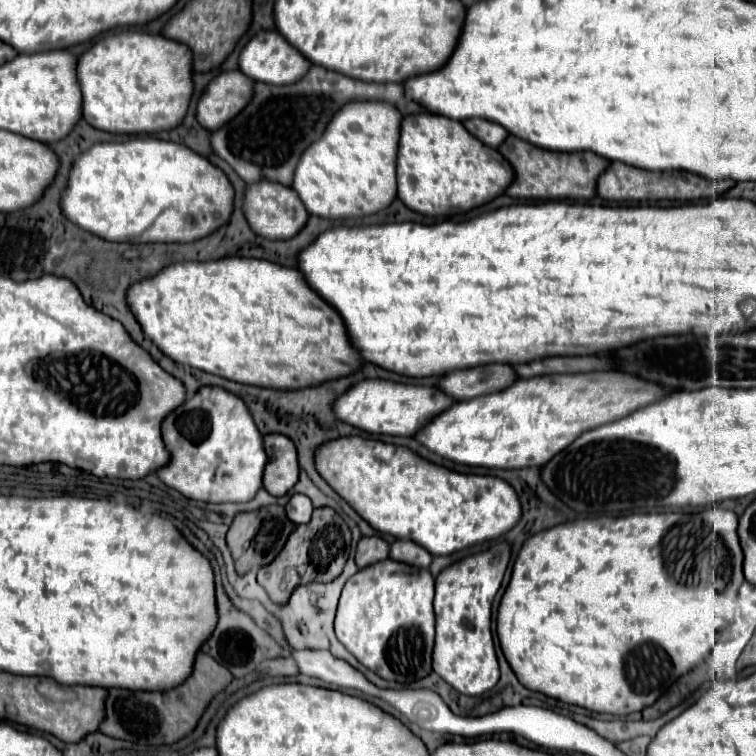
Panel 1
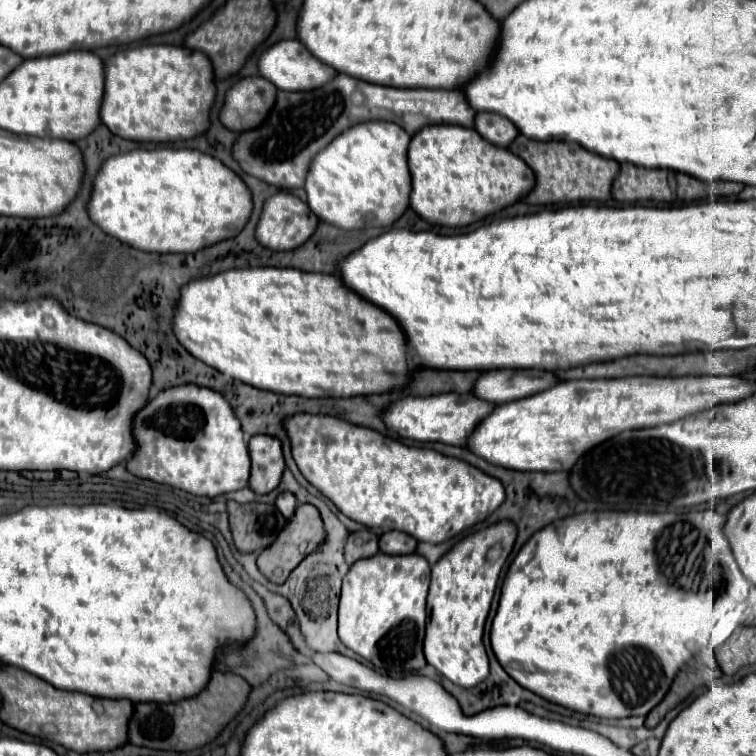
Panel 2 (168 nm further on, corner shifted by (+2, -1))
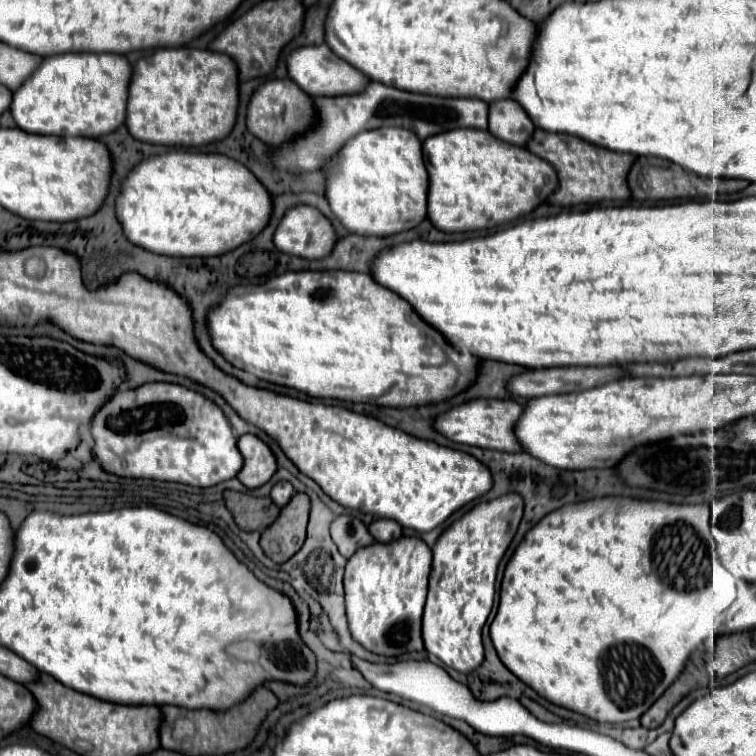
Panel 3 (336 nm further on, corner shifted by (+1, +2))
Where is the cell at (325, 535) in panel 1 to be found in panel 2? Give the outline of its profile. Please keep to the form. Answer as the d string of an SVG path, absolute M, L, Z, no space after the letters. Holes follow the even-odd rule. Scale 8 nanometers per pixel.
M298 505L294 517L288 521L284 531L278 535L276 543L272 543L268 549L264 549L258 555L258 569L270 583L280 585L300 565L300 561L304 557L308 557L308 553L314 553L316 549L320 549L324 545L324 541L326 541L326 531L324 531L324 525L320 519L320 511L314 505Z

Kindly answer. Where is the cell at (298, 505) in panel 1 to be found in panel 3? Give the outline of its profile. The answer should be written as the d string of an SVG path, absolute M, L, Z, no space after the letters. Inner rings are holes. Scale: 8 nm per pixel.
M277 482L273 486L273 490L271 490L271 498L273 498L273 502L277 506L285 506L291 500L293 494L295 494L295 490L293 490L293 486L289 482Z

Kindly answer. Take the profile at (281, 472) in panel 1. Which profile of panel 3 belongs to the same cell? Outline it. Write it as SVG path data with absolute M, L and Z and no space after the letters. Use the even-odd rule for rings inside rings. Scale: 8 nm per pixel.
M245 434L237 440L237 448L243 456L243 468L239 470L237 478L247 488L263 486L277 470L277 462L269 446L253 434Z

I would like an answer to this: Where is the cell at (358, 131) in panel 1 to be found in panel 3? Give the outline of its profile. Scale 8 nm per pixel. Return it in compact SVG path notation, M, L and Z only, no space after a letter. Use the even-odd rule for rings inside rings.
M379 128L361 132L339 150L339 162L327 176L327 200L341 224L359 236L393 236L419 226L425 218L425 164L421 164L421 140L405 128Z

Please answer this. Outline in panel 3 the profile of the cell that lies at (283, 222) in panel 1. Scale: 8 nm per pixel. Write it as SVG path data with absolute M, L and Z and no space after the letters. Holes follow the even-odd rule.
M293 206L285 212L273 236L275 246L291 256L323 260L331 254L337 234L329 218L313 206Z

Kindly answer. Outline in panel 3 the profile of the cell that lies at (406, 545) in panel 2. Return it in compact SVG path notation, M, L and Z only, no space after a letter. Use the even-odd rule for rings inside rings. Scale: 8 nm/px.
M373 520L369 524L369 532L373 532L373 538L377 542L389 542L389 540L397 540L401 538L401 526L395 520Z

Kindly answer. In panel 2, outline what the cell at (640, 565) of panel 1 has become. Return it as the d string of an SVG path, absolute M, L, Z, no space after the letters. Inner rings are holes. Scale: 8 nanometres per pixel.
M592 511L564 517L536 531L514 557L500 595L500 605L492 621L490 641L504 671L524 689L572 711L604 719L648 715L666 695L670 683L684 663L688 663L708 643L708 629L748 597L750 583L744 579L724 535L724 515L708 511L686 513L638 513L638 511Z

